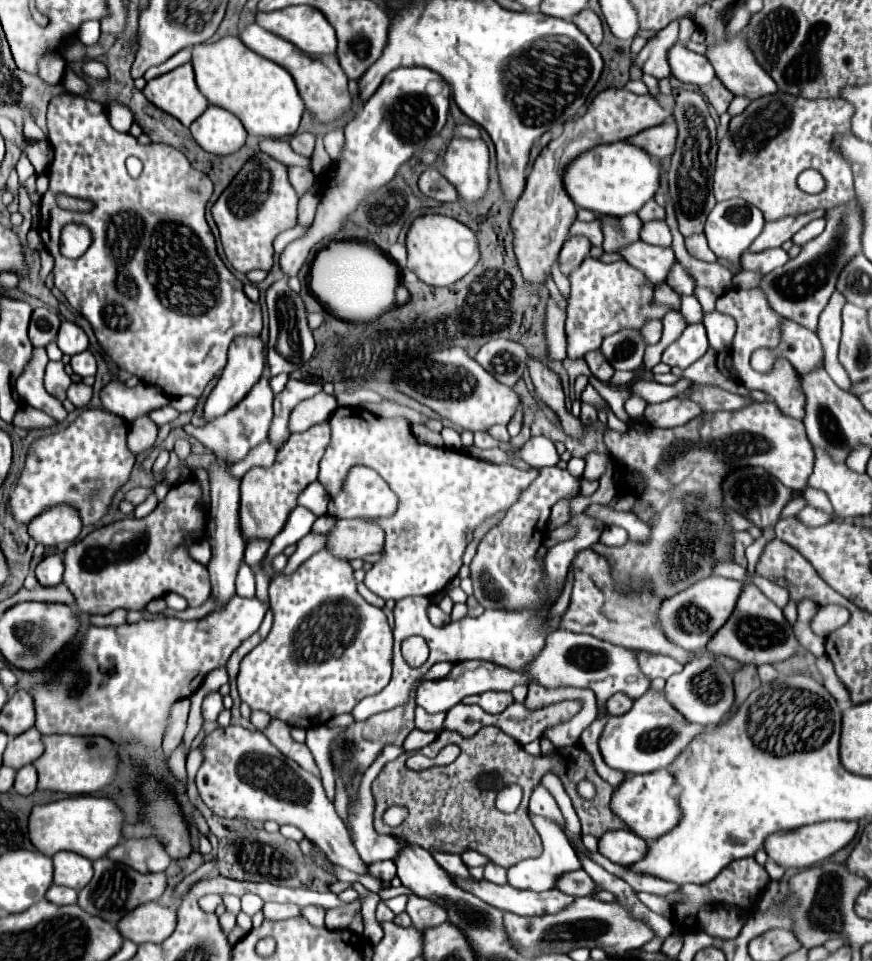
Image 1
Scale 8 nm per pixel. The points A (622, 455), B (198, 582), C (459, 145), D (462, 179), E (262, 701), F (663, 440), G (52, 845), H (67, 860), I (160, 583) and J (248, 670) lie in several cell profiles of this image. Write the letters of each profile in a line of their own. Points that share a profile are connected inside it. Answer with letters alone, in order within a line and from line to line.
A F
B I
C D
E J
G
H

